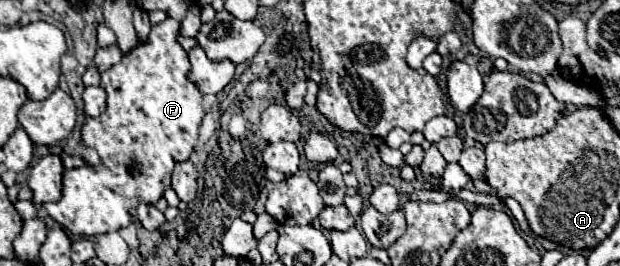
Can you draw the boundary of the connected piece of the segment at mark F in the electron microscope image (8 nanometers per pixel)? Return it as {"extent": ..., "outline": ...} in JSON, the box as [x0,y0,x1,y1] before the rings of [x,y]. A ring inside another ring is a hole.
{"extent":[16,18,206,236],"outline":[[[166,18],[152,26],[148,38],[142,42],[142,48],[160,60],[134,60],[134,50],[130,50],[122,56],[120,64],[102,72],[100,86],[106,90],[106,110],[100,116],[87,117],[81,129],[84,144],[98,152],[102,164],[66,170],[62,198],[58,202],[34,204],[18,200],[16,210],[24,220],[34,218],[44,208],[72,234],[100,236],[128,226],[130,208],[138,206],[138,202],[154,204],[164,194],[170,186],[174,164],[188,160],[194,152],[198,128],[206,114],[204,94],[188,80],[190,64],[184,48],[178,44],[178,34],[180,22]],[[146,114],[148,126],[144,126]]]}

